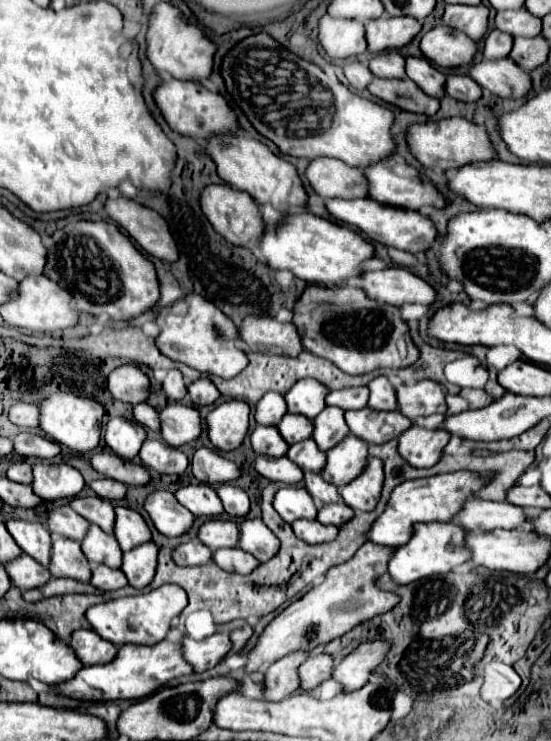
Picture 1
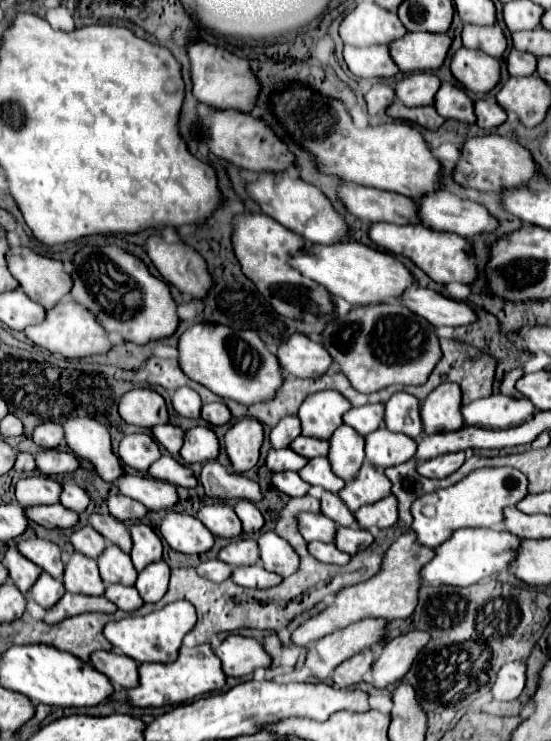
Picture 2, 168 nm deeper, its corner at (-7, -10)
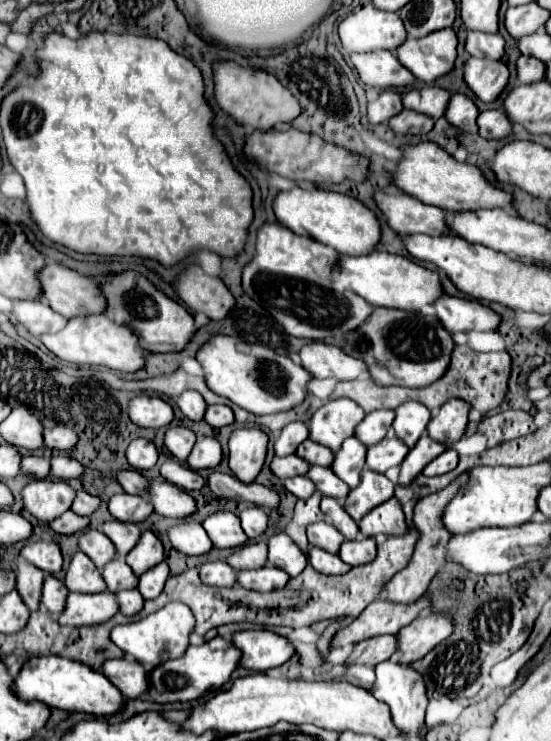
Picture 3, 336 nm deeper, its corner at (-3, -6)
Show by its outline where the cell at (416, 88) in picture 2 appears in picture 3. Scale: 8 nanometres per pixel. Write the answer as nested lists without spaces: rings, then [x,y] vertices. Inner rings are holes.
[[[424,86],[420,90],[406,92],[402,102],[404,102],[404,108],[414,110],[414,112],[424,112],[426,116],[432,116],[436,120],[436,118],[440,118],[444,114],[444,108],[448,108],[450,96],[452,94],[448,90],[444,90],[444,88]]]

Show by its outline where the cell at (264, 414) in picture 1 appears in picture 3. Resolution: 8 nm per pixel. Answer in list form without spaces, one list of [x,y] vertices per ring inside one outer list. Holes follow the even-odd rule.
[[[292,422],[288,424],[280,436],[276,438],[274,450],[276,456],[290,456],[296,452],[296,448],[304,442],[304,438],[308,438],[308,426],[304,422]]]

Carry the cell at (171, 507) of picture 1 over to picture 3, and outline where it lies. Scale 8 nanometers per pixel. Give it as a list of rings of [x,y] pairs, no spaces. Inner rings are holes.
[[[178,524],[168,530],[168,536],[172,546],[188,556],[200,556],[212,550],[212,542],[200,524]]]

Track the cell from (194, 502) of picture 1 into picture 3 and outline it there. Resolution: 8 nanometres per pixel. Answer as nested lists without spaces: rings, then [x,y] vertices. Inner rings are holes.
[[[232,512],[210,514],[202,526],[212,540],[212,546],[218,550],[238,548],[248,542],[248,536],[244,534],[244,530],[240,526],[240,518]]]

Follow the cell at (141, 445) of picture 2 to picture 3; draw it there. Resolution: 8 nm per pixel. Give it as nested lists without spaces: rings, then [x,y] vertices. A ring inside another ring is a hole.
[[[138,438],[128,446],[126,458],[128,458],[130,466],[136,470],[150,470],[158,460],[158,450],[150,440]]]

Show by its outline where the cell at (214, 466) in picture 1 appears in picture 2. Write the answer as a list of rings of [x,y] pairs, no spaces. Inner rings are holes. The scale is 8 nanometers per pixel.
[[[210,460],[204,464],[200,472],[200,484],[206,490],[206,496],[228,500],[228,498],[244,498],[244,500],[260,500],[260,486],[246,478],[244,474],[228,472],[218,460]]]

